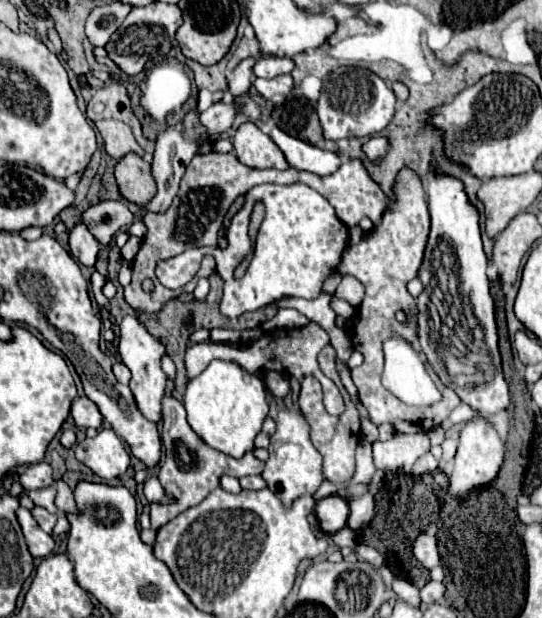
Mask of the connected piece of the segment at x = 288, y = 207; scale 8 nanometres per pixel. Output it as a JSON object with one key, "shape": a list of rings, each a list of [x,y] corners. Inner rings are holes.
{"shape":[[[303,183],[289,187],[281,185],[257,185],[245,195],[243,209],[233,217],[227,231],[227,249],[197,247],[189,249],[173,259],[157,265],[157,279],[169,289],[179,289],[193,279],[199,271],[203,255],[213,255],[217,261],[217,273],[223,277],[223,301],[221,313],[227,317],[239,317],[247,311],[257,311],[281,297],[303,297],[315,299],[321,293],[323,281],[337,269],[341,255],[349,243],[347,227],[337,219],[331,203]],[[261,201],[265,205],[265,221],[259,229],[255,247],[249,241],[249,219],[253,205]],[[251,255],[251,263],[243,279],[235,279],[235,267]]]}

